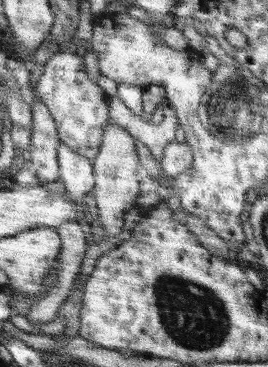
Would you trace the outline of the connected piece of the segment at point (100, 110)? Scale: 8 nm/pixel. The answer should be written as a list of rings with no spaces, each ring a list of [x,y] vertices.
[[[67,49],[56,52],[37,73],[38,84],[34,92],[54,119],[59,139],[77,154],[95,159],[103,145],[104,131],[108,126],[110,97],[86,73],[84,60],[76,51]]]

